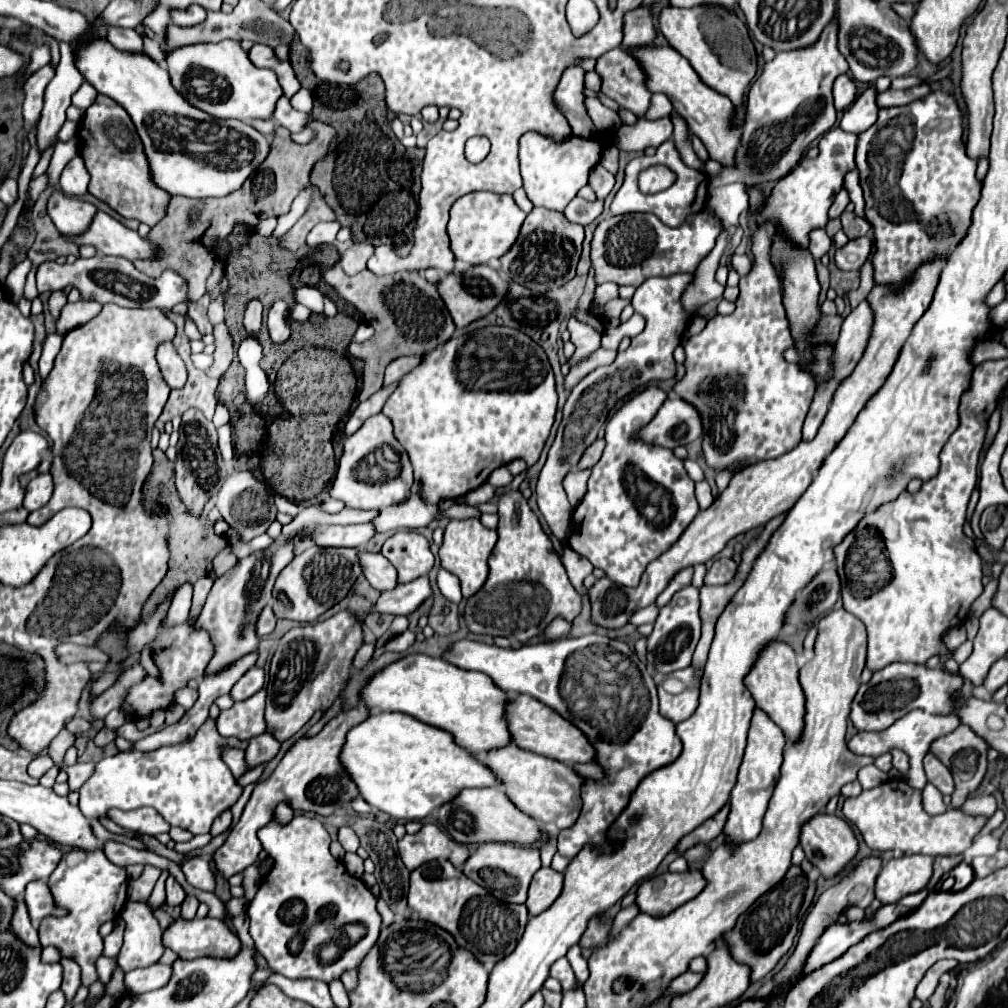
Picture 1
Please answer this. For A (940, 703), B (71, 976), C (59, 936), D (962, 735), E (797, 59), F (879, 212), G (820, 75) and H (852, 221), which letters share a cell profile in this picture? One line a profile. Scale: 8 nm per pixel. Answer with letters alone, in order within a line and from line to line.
A
B
C
D
E G
F
H

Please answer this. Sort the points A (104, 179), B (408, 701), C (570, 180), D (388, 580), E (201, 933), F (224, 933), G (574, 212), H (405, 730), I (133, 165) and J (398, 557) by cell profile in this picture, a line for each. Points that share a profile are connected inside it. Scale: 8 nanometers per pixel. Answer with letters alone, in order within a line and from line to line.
A I
B
C
D
E F
G
H
J

